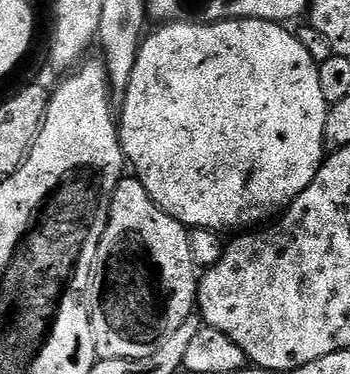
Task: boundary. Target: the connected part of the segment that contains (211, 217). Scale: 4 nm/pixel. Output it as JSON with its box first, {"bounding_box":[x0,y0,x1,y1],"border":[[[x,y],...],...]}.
{"bounding_box":[118,16,330,232],"border":[[[259,16],[207,20],[208,22],[188,21],[177,20],[157,25],[157,30],[153,34],[151,31],[141,42],[128,90],[122,95],[124,111],[119,111],[118,114],[120,146],[124,150],[124,157],[131,173],[144,185],[146,192],[158,204],[158,208],[174,216],[174,220],[178,220],[183,226],[198,230],[244,232],[249,228],[259,227],[267,214],[275,215],[283,211],[302,192],[306,192],[310,180],[314,180],[326,157],[324,137],[330,103],[326,96],[322,96],[322,87],[318,81],[318,64],[310,56],[310,52],[302,48],[295,33],[287,25],[269,22],[268,19]]]}

